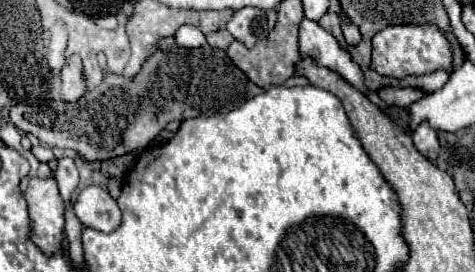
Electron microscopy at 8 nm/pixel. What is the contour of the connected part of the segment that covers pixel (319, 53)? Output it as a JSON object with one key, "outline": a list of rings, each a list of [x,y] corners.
{"outline":[[[303,18],[299,26],[299,54],[301,58],[313,58],[317,66],[341,74],[351,86],[364,94],[369,92],[363,83],[363,72],[351,54],[335,40],[331,32],[307,18]]]}

